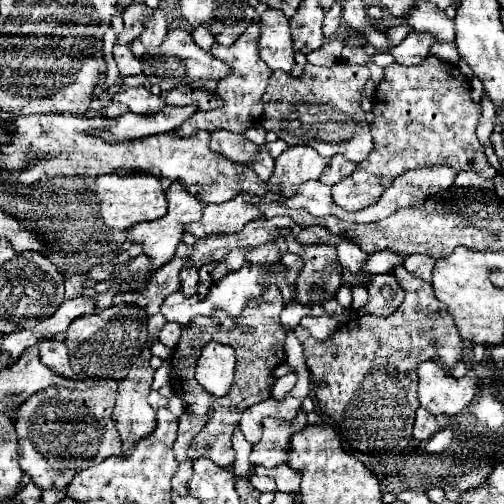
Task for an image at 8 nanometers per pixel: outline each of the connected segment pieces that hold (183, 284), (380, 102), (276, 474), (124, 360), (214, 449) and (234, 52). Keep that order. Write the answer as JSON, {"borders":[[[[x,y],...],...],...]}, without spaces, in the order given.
{"borders":[[[[184,265],[184,269],[180,271],[180,291],[186,297],[196,295],[196,287],[198,287],[198,269]]],[[[426,57],[416,67],[388,65],[384,79],[374,91],[372,113],[374,148],[370,157],[356,165],[352,175],[332,187],[334,203],[346,211],[360,211],[374,205],[392,181],[410,169],[446,165],[456,171],[476,171],[486,179],[498,175],[476,137],[480,111],[478,103],[470,97],[470,79],[452,63]]],[[[286,463],[278,465],[278,467],[252,467],[252,473],[254,475],[268,475],[268,477],[274,477],[276,479],[276,485],[278,485],[278,491],[288,491],[288,493],[298,493],[300,491],[300,475]]],[[[112,305],[100,315],[86,315],[72,321],[64,343],[70,351],[74,375],[80,379],[124,379],[148,339],[146,319],[146,311],[138,305]]],[[[198,433],[188,449],[188,457],[208,457],[220,467],[230,467],[234,463],[234,449],[230,439],[232,433]]],[[[250,23],[248,29],[242,33],[242,37],[224,47],[214,43],[210,53],[216,55],[220,61],[224,61],[226,65],[232,65],[236,69],[236,73],[232,73],[232,77],[226,77],[224,81],[218,81],[218,89],[216,95],[220,95],[224,99],[224,105],[220,109],[214,111],[196,111],[188,121],[184,121],[184,125],[180,125],[180,133],[184,133],[184,137],[192,131],[212,131],[212,129],[228,129],[234,133],[244,133],[248,127],[256,125],[262,117],[262,95],[268,87],[268,79],[272,75],[272,71],[268,69],[268,65],[264,65],[264,61],[260,61],[260,57],[256,57],[256,37],[258,37],[258,23]]]]}

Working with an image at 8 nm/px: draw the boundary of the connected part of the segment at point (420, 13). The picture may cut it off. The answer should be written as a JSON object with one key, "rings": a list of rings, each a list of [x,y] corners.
{"rings":[[[424,3],[418,9],[412,7],[406,13],[406,23],[416,27],[418,33],[430,33],[440,43],[452,43],[456,37],[454,21],[448,19],[446,13],[432,3]]]}

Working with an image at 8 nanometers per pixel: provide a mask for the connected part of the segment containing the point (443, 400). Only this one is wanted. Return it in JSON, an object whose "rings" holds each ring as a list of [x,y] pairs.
{"rings":[[[424,361],[418,367],[418,401],[428,413],[456,415],[474,399],[476,385],[478,379],[472,371],[456,379],[444,375],[432,361]]]}

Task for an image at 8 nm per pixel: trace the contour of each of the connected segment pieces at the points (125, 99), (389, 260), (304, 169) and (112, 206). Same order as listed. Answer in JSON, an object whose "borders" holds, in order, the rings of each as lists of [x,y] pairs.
{"borders":[[[[132,87],[120,91],[114,95],[114,101],[126,103],[132,113],[156,113],[156,109],[162,109],[166,105],[160,95],[152,95],[146,87]]],[[[378,251],[368,257],[368,265],[364,265],[364,273],[368,273],[368,275],[388,273],[402,261],[404,261],[404,257],[396,257],[394,253],[388,253],[388,251]]],[[[294,145],[276,159],[276,167],[270,177],[272,191],[290,197],[304,181],[320,179],[328,163],[330,159],[318,155],[316,149],[308,145]]],[[[130,171],[128,175],[120,177],[120,175],[107,175],[108,178],[98,181],[98,197],[100,197],[100,213],[104,217],[104,223],[112,229],[128,229],[136,223],[142,221],[154,221],[166,215],[166,193],[160,187],[160,181],[156,181],[156,177],[152,177],[146,171]]]]}

